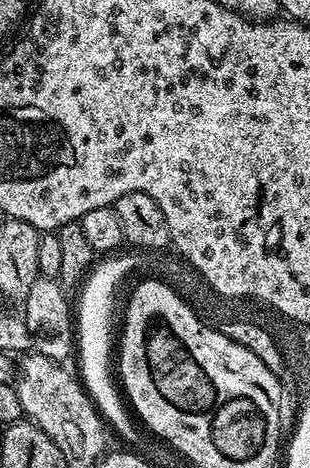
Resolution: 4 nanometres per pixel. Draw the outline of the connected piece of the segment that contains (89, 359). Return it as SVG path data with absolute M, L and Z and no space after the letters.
M147 250L128 251L130 253L123 252L119 255L114 255L105 258L87 274L83 285L81 286L79 295L80 301L76 303L76 355L80 357L80 371L78 370L80 381L85 389L86 393L90 396L96 406L98 412L103 417L103 420L130 445L140 449L144 441L140 435L141 428L135 423L131 412L125 405L123 396L117 387L115 378L112 379L112 352L114 349L114 338L112 339L112 313L114 311L114 293L118 285L134 271L146 271L149 269L149 273L155 280L160 280L168 286L174 294L176 294L182 301L185 301L186 305L193 311L196 316L201 319L201 322L208 327L212 327L213 330L218 330L224 335L230 334L230 329L235 325L236 321L243 321L245 310L242 308L242 300L235 299L230 296L224 296L215 291L210 284L208 284L195 268L191 267L185 260L179 256L166 257L167 254L159 253L156 251L148 252Z

